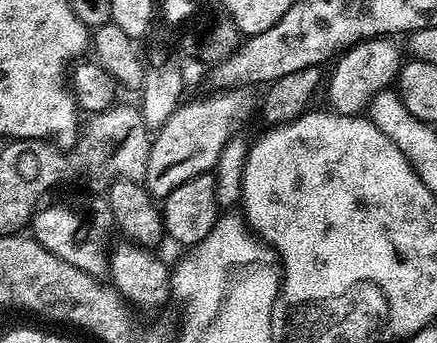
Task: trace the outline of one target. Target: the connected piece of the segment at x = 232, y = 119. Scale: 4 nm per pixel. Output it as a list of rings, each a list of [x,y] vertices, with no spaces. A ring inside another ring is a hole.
[[[226,88],[180,104],[151,140],[144,182],[153,200],[166,199],[177,185],[185,185],[185,181],[214,168],[226,143],[250,119],[255,109],[255,99],[251,94],[248,88]]]

